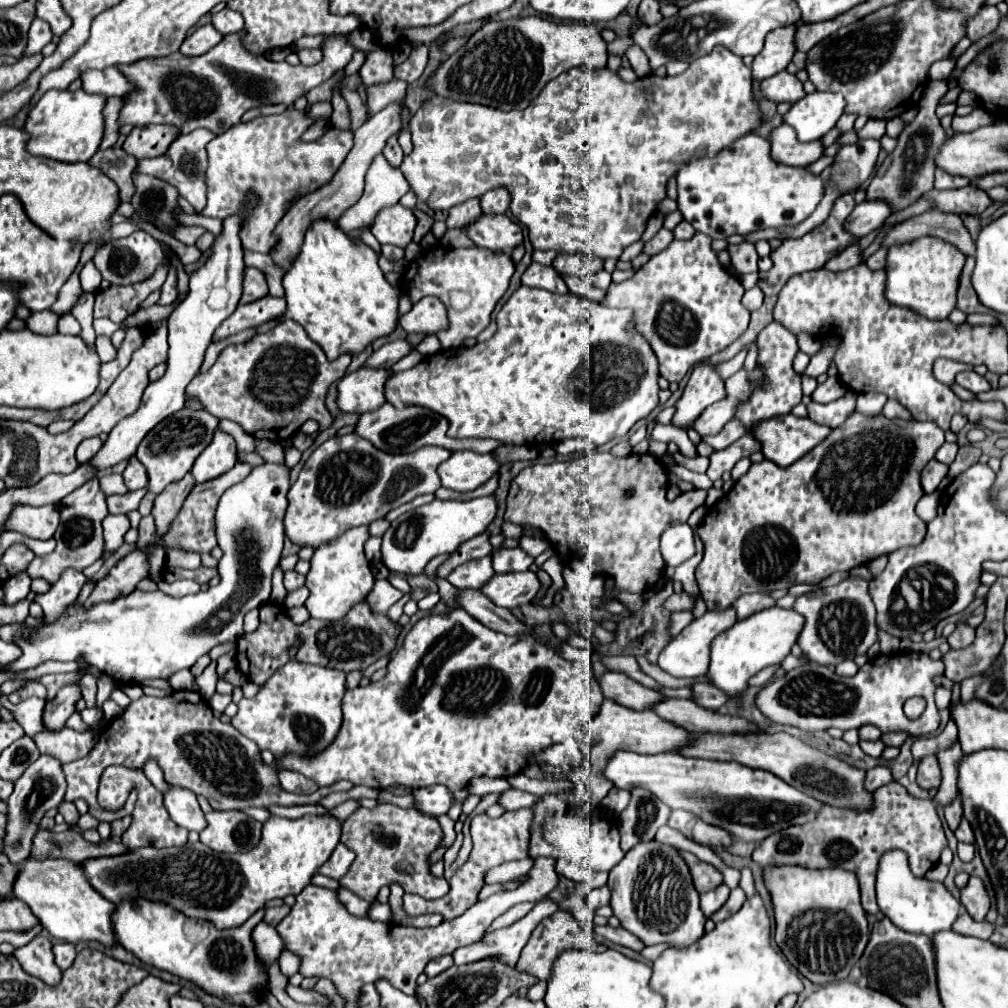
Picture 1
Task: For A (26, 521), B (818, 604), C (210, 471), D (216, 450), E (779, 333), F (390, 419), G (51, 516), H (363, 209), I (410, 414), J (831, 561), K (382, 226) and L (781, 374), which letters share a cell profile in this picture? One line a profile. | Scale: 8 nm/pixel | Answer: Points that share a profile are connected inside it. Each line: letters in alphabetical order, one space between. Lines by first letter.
A G
B
C D
E L
F I
H
J
K

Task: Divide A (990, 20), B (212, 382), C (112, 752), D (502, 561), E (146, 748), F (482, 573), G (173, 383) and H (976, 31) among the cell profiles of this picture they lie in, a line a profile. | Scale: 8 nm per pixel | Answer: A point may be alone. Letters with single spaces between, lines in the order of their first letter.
A H
B
C E
D
F
G

